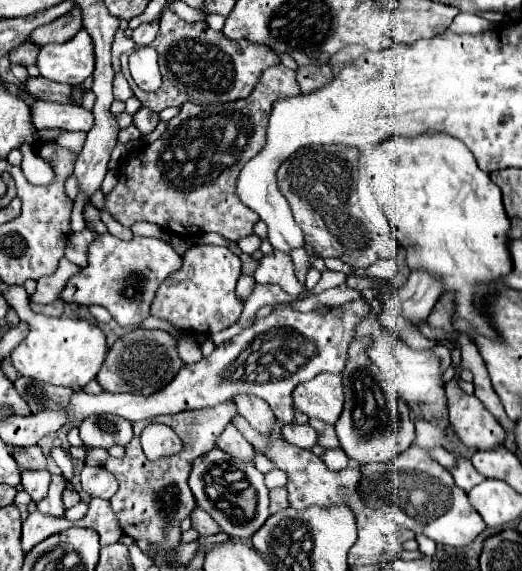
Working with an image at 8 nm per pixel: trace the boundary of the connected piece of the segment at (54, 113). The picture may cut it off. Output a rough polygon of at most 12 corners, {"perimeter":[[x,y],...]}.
{"perimeter":[[37,100],[31,126],[89,132],[93,114],[83,106]]}

